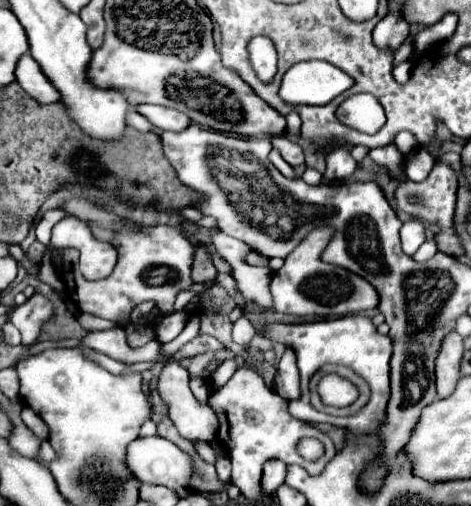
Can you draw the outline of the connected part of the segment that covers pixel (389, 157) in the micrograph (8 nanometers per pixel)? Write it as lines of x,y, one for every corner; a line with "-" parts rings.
389,144
389,146
383,146
383,148
375,148
375,150
371,150
369,156
373,158
375,164
385,166
387,170
395,172
397,166
401,164
401,156
403,156
403,154
397,150
395,144

